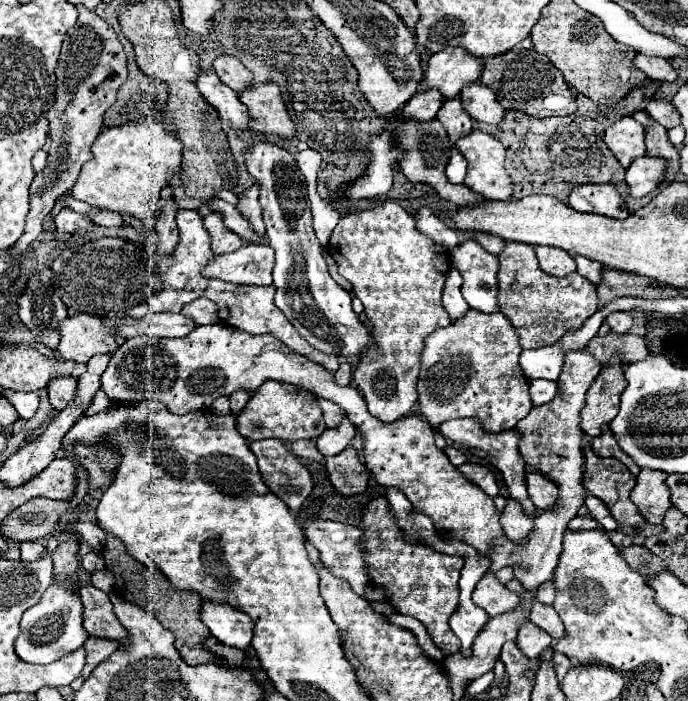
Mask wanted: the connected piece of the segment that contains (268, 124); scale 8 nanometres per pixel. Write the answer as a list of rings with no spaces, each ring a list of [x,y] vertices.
[[[265,82],[241,94],[243,104],[249,108],[251,130],[261,132],[267,138],[291,138],[295,136],[295,126],[283,104],[283,94],[277,82]]]

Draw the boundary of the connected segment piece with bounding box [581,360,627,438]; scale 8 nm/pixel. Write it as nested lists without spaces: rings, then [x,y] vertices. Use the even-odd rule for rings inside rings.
[[[619,360],[601,370],[585,396],[581,410],[581,428],[589,438],[601,436],[601,426],[609,424],[619,412],[619,398],[627,386]]]

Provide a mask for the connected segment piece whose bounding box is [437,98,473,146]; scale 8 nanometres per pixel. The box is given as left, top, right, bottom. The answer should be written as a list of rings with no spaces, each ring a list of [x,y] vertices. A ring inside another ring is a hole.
[[[449,98],[443,102],[441,110],[437,112],[437,120],[443,124],[443,128],[447,130],[447,136],[451,140],[451,144],[455,146],[455,142],[463,136],[467,136],[473,130],[473,120],[471,116],[467,116],[467,112],[461,108],[461,100],[459,98]]]

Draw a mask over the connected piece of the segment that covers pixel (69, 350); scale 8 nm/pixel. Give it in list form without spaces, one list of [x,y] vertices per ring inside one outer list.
[[[75,314],[65,318],[59,324],[59,334],[61,342],[57,352],[63,356],[63,360],[87,362],[95,354],[113,354],[117,350],[111,328],[99,316]]]

